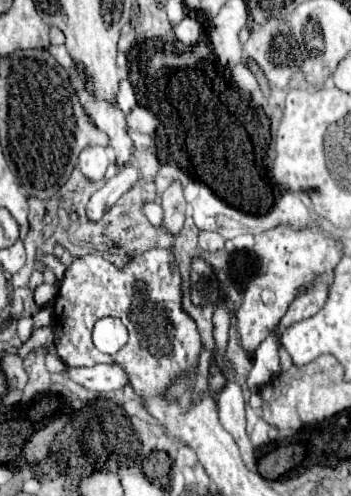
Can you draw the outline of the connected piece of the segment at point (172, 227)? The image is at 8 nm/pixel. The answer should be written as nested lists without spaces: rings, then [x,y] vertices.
[[[175,181],[163,195],[161,195],[161,205],[163,205],[163,225],[171,235],[177,235],[183,227],[185,221],[185,197],[181,185]]]

